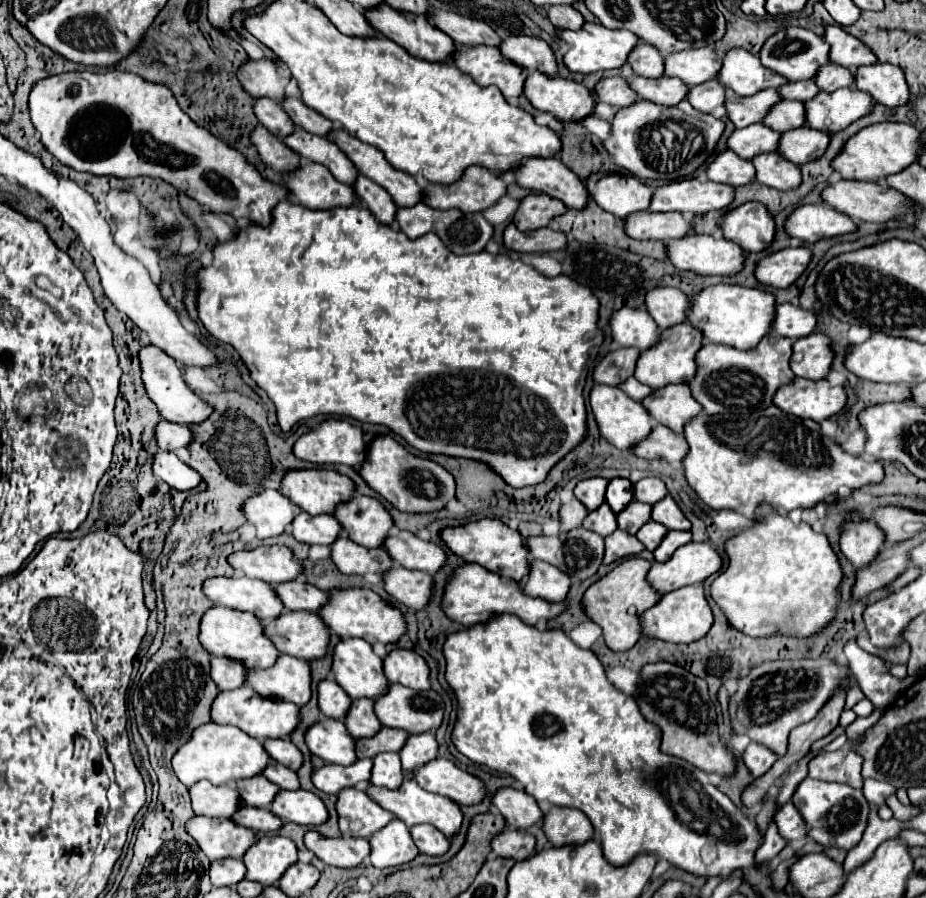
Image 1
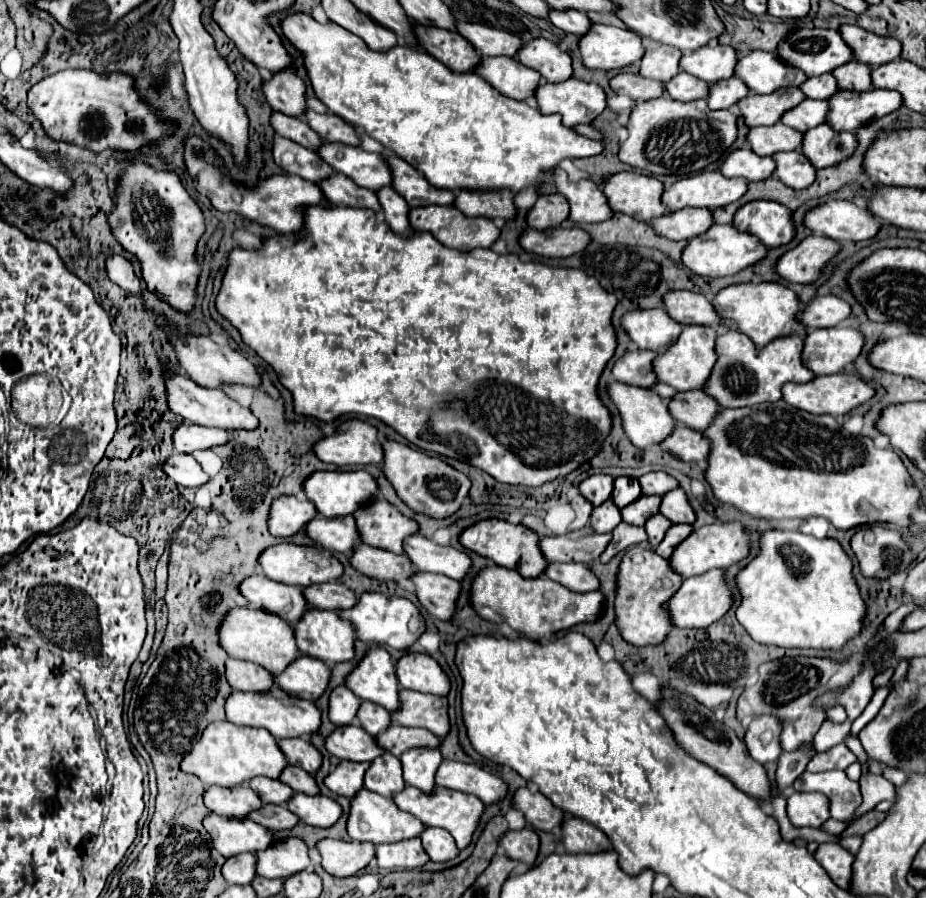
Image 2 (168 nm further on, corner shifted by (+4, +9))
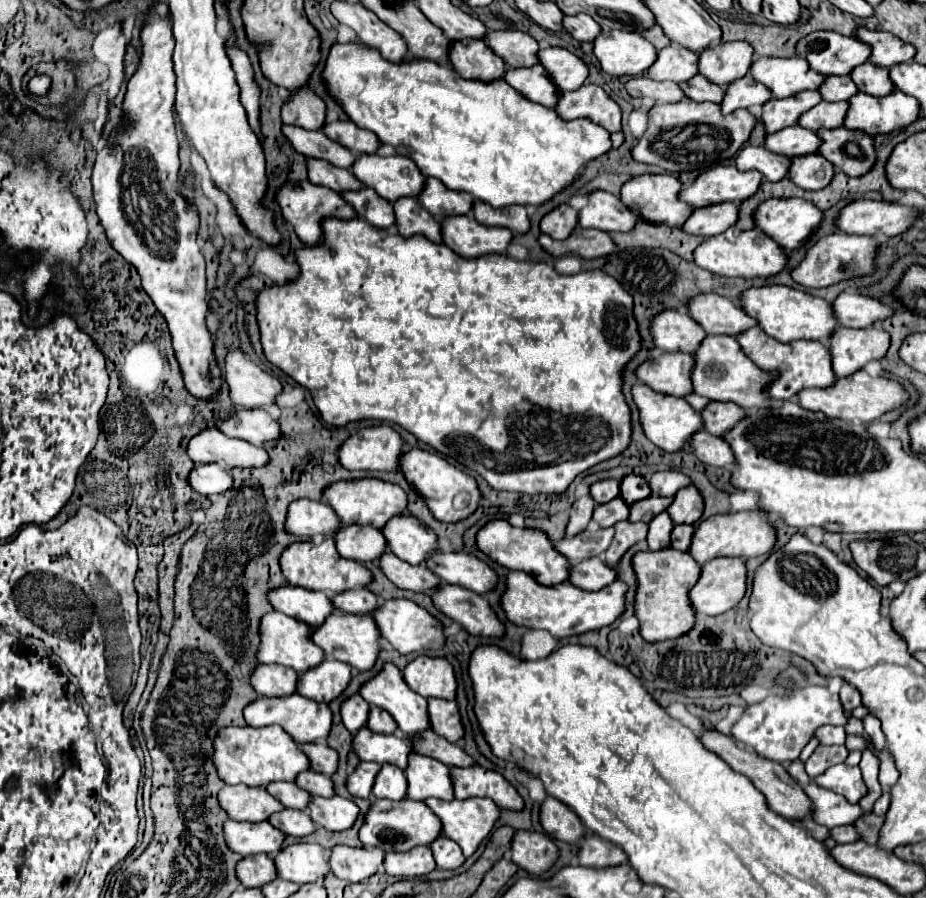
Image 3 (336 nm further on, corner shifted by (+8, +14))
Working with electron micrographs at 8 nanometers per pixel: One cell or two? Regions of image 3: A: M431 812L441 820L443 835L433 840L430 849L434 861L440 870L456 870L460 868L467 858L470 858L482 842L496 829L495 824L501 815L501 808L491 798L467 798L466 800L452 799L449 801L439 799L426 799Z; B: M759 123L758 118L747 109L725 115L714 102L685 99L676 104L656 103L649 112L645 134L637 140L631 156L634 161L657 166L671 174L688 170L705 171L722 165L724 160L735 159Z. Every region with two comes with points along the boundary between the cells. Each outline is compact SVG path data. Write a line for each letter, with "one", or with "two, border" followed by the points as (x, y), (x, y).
A: two, border (443, 835), (453, 839), (466, 858)
B: one

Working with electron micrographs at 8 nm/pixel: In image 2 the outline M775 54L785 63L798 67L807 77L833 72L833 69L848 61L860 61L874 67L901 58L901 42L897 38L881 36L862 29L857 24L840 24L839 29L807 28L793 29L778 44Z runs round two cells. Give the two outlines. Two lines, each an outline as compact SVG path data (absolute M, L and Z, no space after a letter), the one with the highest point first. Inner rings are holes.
M840 24L837 31L850 46L855 61L874 68L901 58L901 42L897 38L876 35L857 24Z
M807 28L793 29L786 38L778 44L775 54L785 63L790 63L794 67L798 67L807 77L823 75L833 72L833 69L844 65L848 61L854 60L850 46L842 40L839 31L822 28Z

